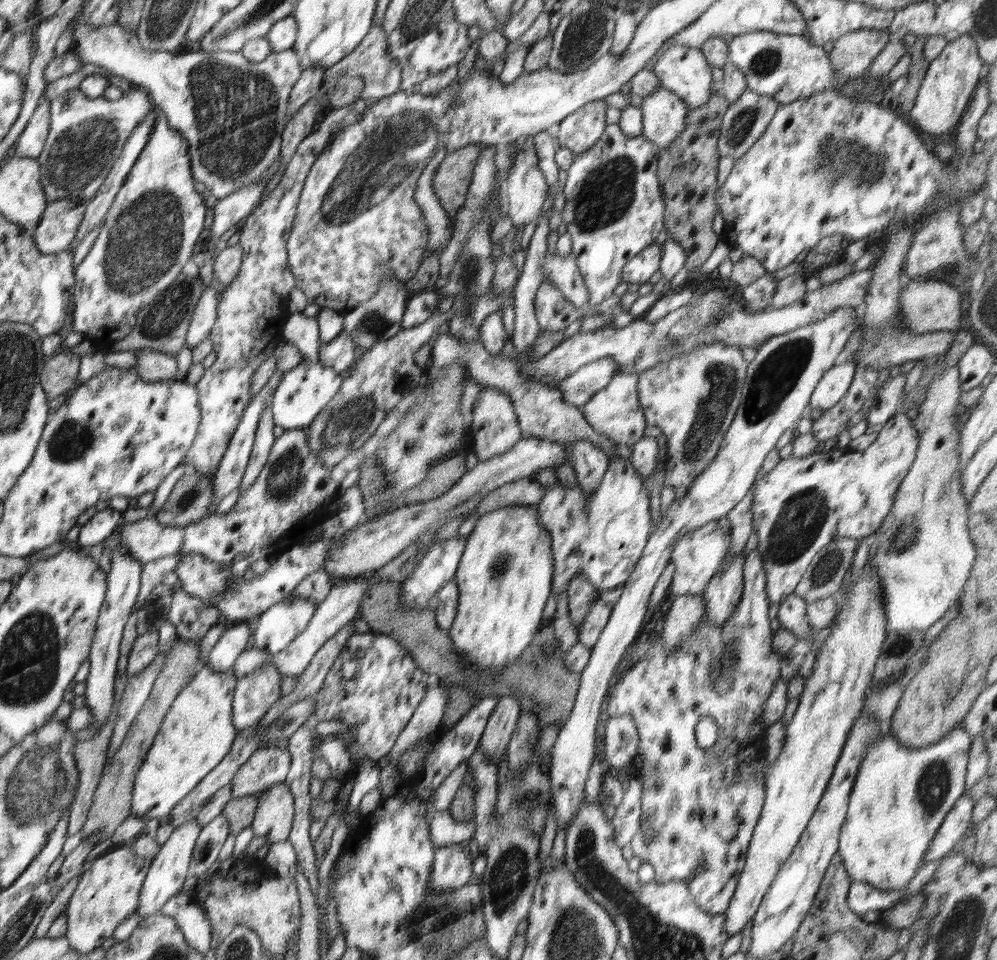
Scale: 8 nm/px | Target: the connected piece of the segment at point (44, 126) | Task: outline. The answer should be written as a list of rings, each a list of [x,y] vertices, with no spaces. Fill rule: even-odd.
[[[42,98],[40,106],[34,110],[32,118],[24,127],[20,137],[18,137],[11,155],[22,157],[22,159],[24,157],[36,159],[45,149],[50,126],[52,126],[52,110],[50,109],[49,101]]]

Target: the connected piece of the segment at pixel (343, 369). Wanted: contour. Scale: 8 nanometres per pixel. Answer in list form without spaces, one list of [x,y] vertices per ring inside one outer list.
[[[340,331],[336,338],[329,340],[327,343],[323,342],[319,350],[320,362],[340,374],[346,374],[349,366],[352,366],[356,358],[354,343],[347,332]]]

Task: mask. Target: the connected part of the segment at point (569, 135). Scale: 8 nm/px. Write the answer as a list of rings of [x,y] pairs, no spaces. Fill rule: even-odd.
[[[593,100],[572,112],[559,123],[558,142],[574,156],[587,152],[600,139],[604,128],[607,106],[603,100]]]

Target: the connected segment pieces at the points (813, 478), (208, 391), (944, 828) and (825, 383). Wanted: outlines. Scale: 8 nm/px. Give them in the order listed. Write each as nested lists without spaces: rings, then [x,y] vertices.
[[[895,414],[884,423],[878,437],[864,451],[850,450],[837,460],[830,460],[828,453],[816,452],[804,458],[780,459],[767,473],[760,474],[753,483],[752,514],[762,564],[765,568],[766,594],[770,606],[780,605],[796,589],[803,572],[811,560],[835,538],[871,536],[888,516],[896,491],[914,462],[919,436],[906,414]]]
[[[354,105],[325,111],[318,131],[302,140],[278,186],[241,223],[238,244],[243,251],[243,260],[236,278],[223,286],[222,298],[217,302],[217,319],[209,334],[216,351],[216,360],[199,380],[200,422],[192,446],[181,462],[189,466],[189,472],[211,474],[218,470],[229,440],[251,400],[249,389],[254,370],[273,356],[275,348],[284,339],[283,326],[291,315],[287,307],[289,294],[296,282],[288,268],[286,244],[299,196],[314,161],[326,148],[330,137],[342,130],[344,117],[354,112]]]
[[[965,792],[947,812],[940,828],[936,831],[926,854],[924,862],[940,861],[958,844],[958,840],[965,834],[971,824],[971,814],[975,801]]]
[[[853,363],[834,365],[818,381],[810,399],[808,409],[832,408],[848,391],[852,384],[857,367]]]

